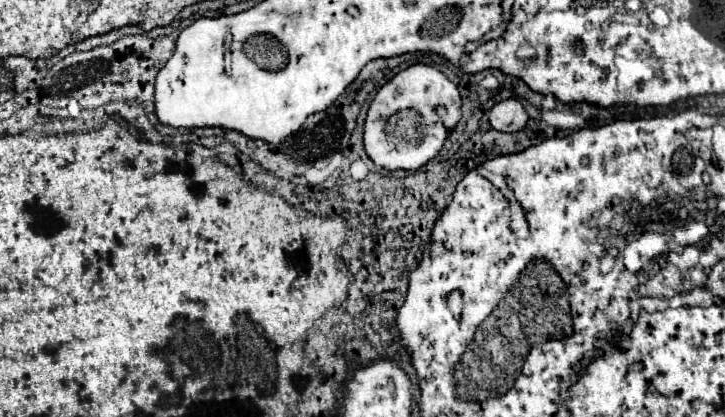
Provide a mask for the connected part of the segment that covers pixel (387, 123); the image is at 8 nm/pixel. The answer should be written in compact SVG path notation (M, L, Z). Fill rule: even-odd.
M413 64L389 80L373 98L363 142L369 158L387 170L419 170L443 148L455 124L461 120L461 94L437 68Z

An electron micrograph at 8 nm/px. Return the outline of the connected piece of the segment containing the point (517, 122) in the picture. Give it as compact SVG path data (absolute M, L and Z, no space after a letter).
M503 100L491 108L489 122L499 132L519 132L527 124L529 116L519 100Z

